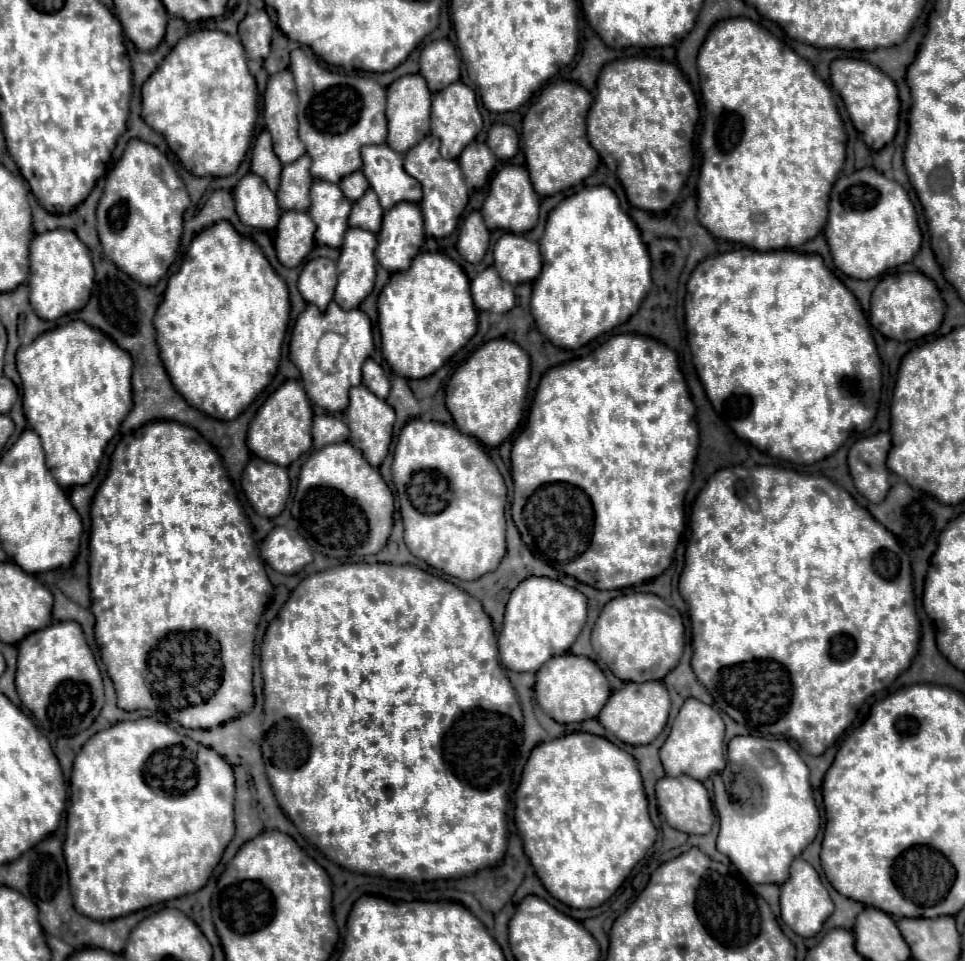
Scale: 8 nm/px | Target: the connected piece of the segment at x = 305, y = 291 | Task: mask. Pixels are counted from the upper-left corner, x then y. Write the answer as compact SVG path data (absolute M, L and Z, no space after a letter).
M313 258L309 260L299 276L299 292L305 302L315 304L325 310L333 298L333 290L337 284L337 268L329 258Z

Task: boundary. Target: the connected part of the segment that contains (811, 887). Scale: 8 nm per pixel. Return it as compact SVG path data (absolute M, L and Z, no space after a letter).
M803 858L793 860L791 876L781 886L781 920L795 934L799 934L803 938L811 938L811 936L815 936L821 930L823 922L829 918L831 912L833 912L833 902L829 898L829 892L821 884L821 878L819 878L817 870L809 862L805 862Z

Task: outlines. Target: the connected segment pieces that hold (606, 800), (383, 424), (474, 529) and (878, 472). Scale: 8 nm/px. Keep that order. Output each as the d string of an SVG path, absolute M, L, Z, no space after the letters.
M587 732L565 734L531 750L515 790L515 826L543 888L571 908L597 908L611 898L657 836L649 818L637 760L607 738Z
M355 386L349 390L349 406L345 410L345 422L351 430L351 438L349 438L351 444L355 448L361 448L361 452L365 452L365 460L369 460L369 464L377 468L389 452L389 442L391 442L393 422L395 422L393 408L385 400L369 392L365 386Z
M413 418L403 426L397 438L391 474L399 496L405 544L409 546L411 554L425 560L429 566L461 580L477 580L499 566L501 558L505 556L507 488L503 476L477 438L465 436L457 428L435 420L425 422L421 418Z
M877 432L873 436L857 440L849 448L847 464L855 488L869 502L881 502L889 490L889 472L885 458L891 448L891 434Z

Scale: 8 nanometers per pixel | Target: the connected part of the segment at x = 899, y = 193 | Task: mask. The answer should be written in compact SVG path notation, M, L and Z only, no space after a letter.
M875 168L857 170L835 182L829 196L825 238L835 266L857 280L869 280L889 268L911 262L921 246L921 230L907 192Z

